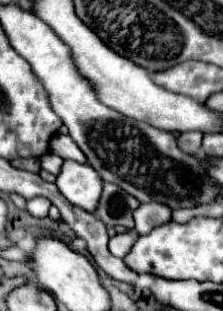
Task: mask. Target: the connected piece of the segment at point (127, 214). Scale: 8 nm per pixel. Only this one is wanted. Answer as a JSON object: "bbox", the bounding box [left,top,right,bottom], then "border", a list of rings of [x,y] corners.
{"bbox":[94,183,140,229],"border":[[[104,183],[102,199],[100,199],[100,205],[98,205],[94,215],[100,221],[104,221],[106,227],[124,225],[124,227],[132,229],[134,227],[132,213],[138,209],[138,203],[140,203],[138,199],[134,199],[132,195],[122,191],[118,185]]]}

